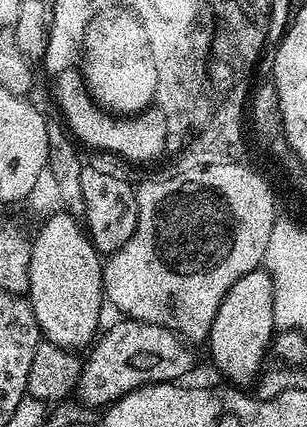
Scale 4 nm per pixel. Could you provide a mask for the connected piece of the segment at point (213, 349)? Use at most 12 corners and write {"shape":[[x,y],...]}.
{"shape":[[239,277],[215,313],[207,348],[238,389],[266,366],[273,278]]}

